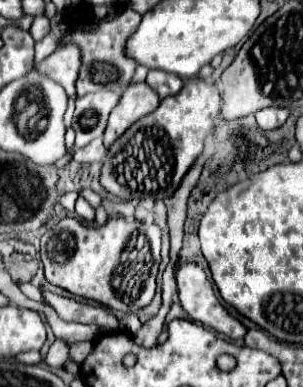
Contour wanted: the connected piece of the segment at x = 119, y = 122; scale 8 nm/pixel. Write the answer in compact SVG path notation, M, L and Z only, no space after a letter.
M132 83L122 93L118 105L110 113L108 127L104 131L104 145L110 147L134 121L152 113L160 103L160 97L146 83Z

